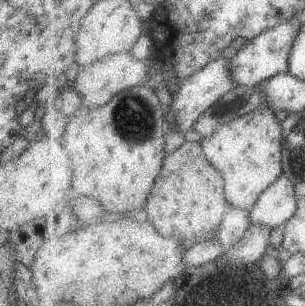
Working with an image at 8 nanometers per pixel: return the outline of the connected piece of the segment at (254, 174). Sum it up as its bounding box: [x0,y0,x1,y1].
[202,105,285,212]

